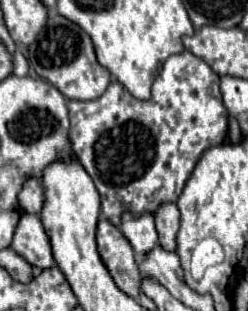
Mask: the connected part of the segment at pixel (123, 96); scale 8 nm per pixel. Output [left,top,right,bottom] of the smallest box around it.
[69,51,227,225]

